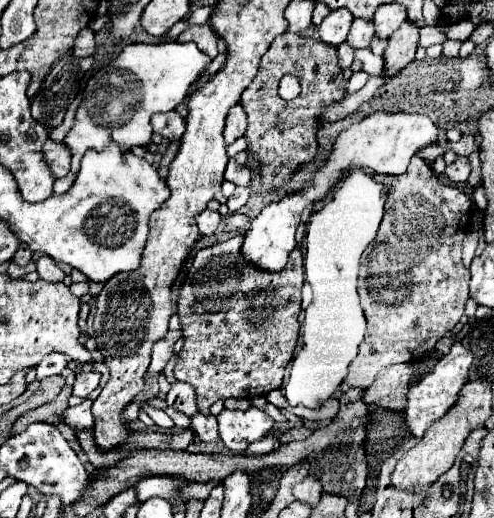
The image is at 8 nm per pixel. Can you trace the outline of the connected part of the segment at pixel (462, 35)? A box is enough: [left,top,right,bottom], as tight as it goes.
[447,19,475,41]

